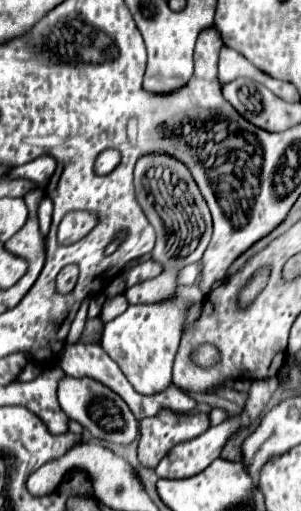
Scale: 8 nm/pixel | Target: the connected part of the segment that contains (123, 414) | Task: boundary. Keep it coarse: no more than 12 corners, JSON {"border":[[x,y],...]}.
{"border":[[91,378],[59,382],[63,412],[95,438],[129,446],[137,420]]}

